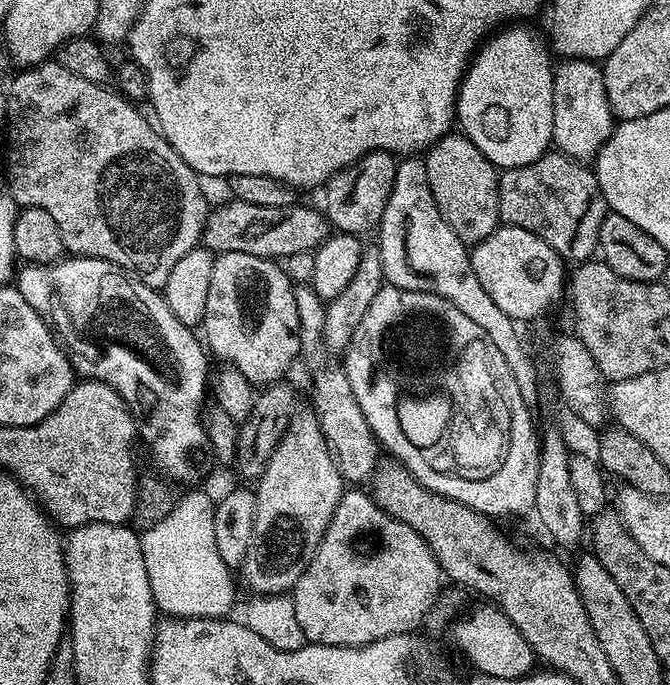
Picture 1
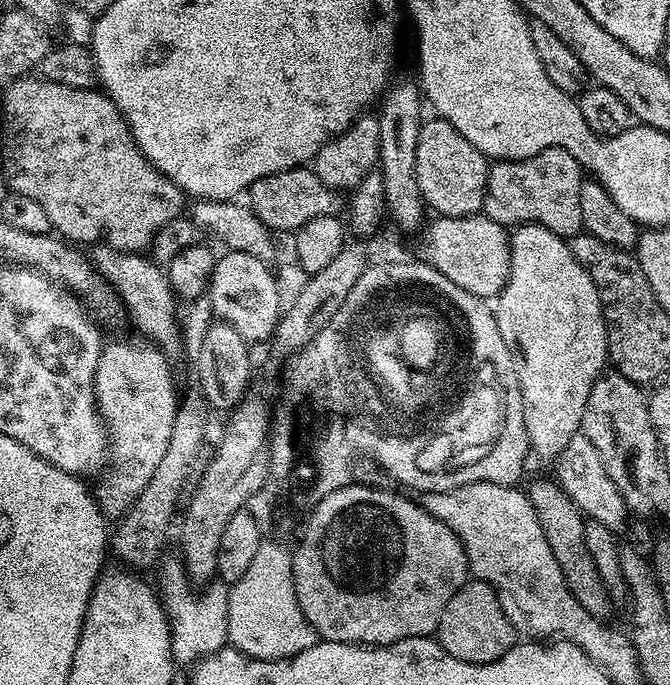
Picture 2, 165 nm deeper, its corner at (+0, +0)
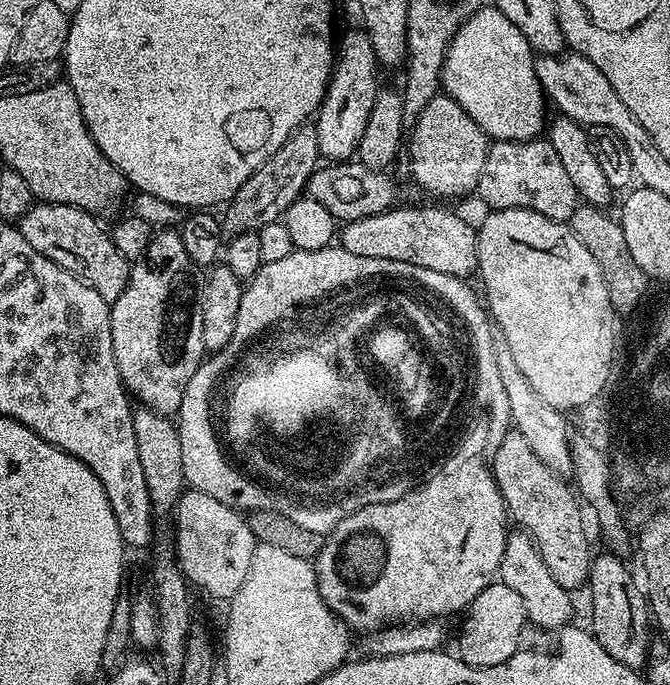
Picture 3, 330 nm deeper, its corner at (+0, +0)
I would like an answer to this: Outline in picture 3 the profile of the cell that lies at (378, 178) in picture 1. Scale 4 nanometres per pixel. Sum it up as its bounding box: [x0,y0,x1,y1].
[314,26,382,162]

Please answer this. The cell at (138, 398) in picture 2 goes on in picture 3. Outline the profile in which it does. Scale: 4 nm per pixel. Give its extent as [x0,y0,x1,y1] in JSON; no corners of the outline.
[110,230,206,414]

